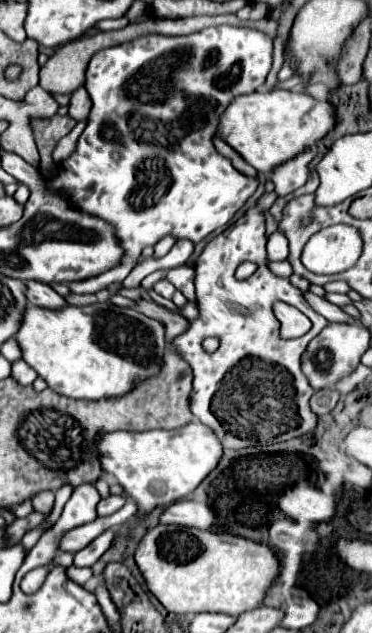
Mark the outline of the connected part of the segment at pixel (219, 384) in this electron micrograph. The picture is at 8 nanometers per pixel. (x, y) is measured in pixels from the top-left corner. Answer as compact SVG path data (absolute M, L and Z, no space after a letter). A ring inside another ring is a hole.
M264 193L256 207L246 209L246 213L230 225L226 231L216 235L202 251L202 255L196 259L194 269L196 269L196 301L200 315L190 323L190 329L174 339L174 349L190 363L194 371L194 389L190 393L190 411L194 417L210 427L214 435L218 435L222 447L228 449L242 449L242 447L252 447L252 445L268 445L268 443L280 443L288 441L294 437L300 437L308 431L312 431L318 423L318 417L312 413L308 399L312 397L314 389L310 387L306 375L300 369L300 357L310 343L326 325L328 321L314 313L304 301L302 301L302 291L296 289L286 277L278 277L268 271L266 267L266 227L264 227L264 209L268 209L276 201L276 193ZM244 261L254 261L258 265L258 271L250 275L248 279L238 281L234 277L234 271L240 263ZM284 301L290 303L292 307L300 309L310 321L312 329L298 337L298 339L282 339L280 337L280 323L272 313L272 303ZM210 335L220 337L220 347L214 353L206 353L202 349L202 341Z

